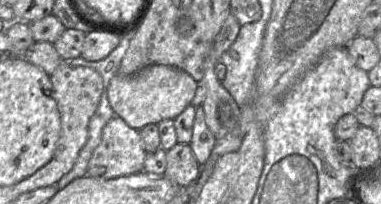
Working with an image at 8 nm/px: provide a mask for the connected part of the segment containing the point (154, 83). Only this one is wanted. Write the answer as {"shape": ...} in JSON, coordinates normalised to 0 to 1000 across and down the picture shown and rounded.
{"shape":[[[394,319],[349,368],[307,358],[283,426],[283,490],[302,569],[344,627],[367,642],[388,608],[415,613],[428,588],[457,588],[512,471],[520,407],[486,348],[436,319]]]}

